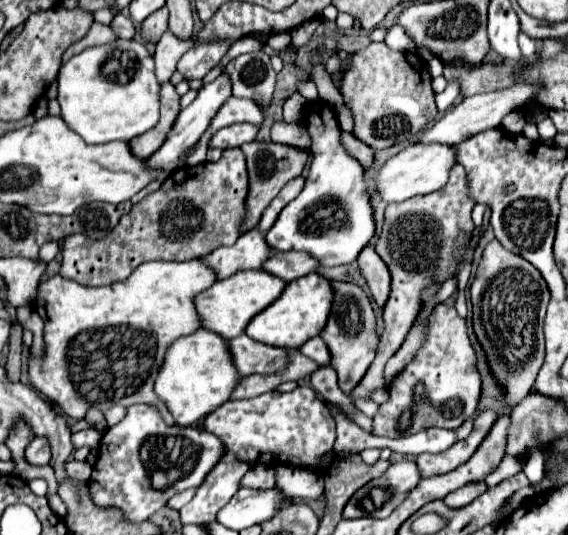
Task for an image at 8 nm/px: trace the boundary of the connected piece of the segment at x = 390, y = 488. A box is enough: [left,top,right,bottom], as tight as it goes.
[344,462,420,518]

